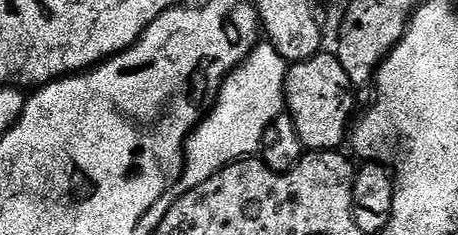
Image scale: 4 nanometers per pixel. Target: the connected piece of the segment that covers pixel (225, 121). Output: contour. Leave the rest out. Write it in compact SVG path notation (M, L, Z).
M257 43L238 67L224 80L220 95L206 115L188 136L184 145L184 169L168 190L169 203L178 202L190 190L202 186L220 168L236 160L252 158L259 153L266 130L285 111L284 93L290 64L278 54L274 44Z

